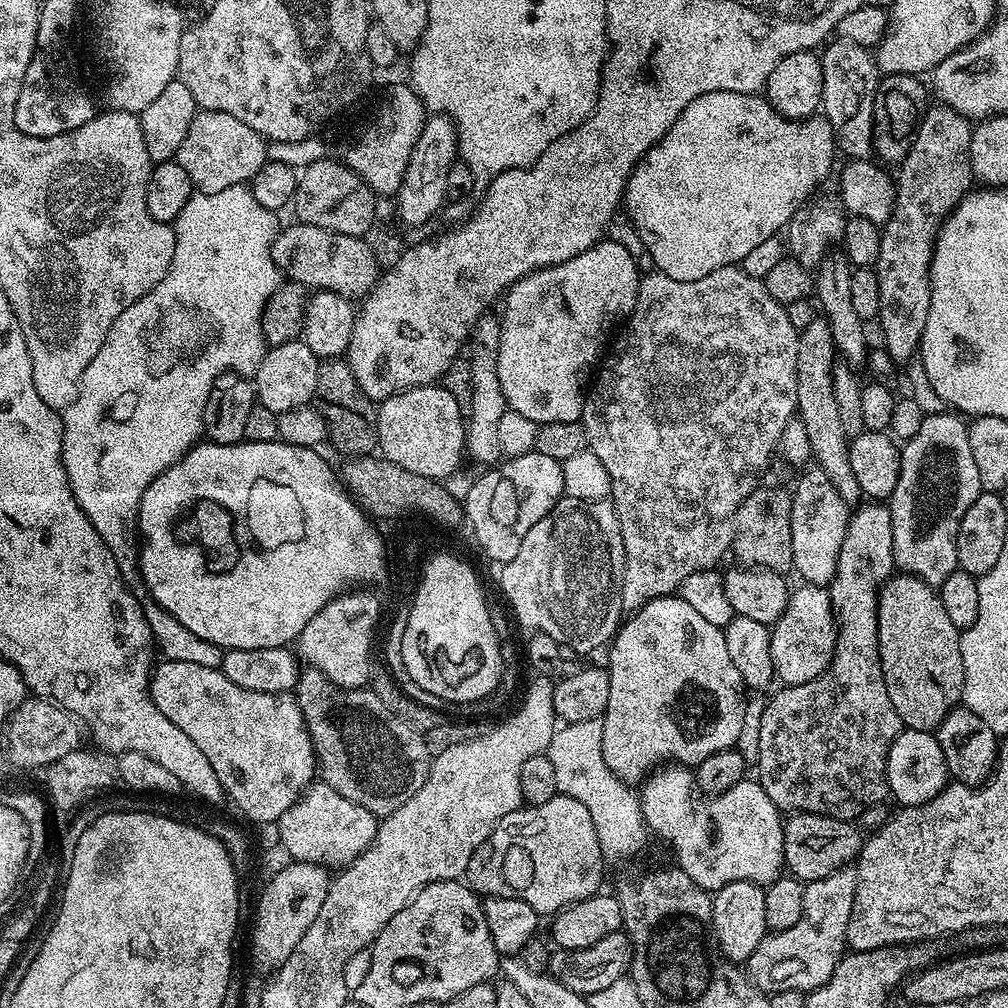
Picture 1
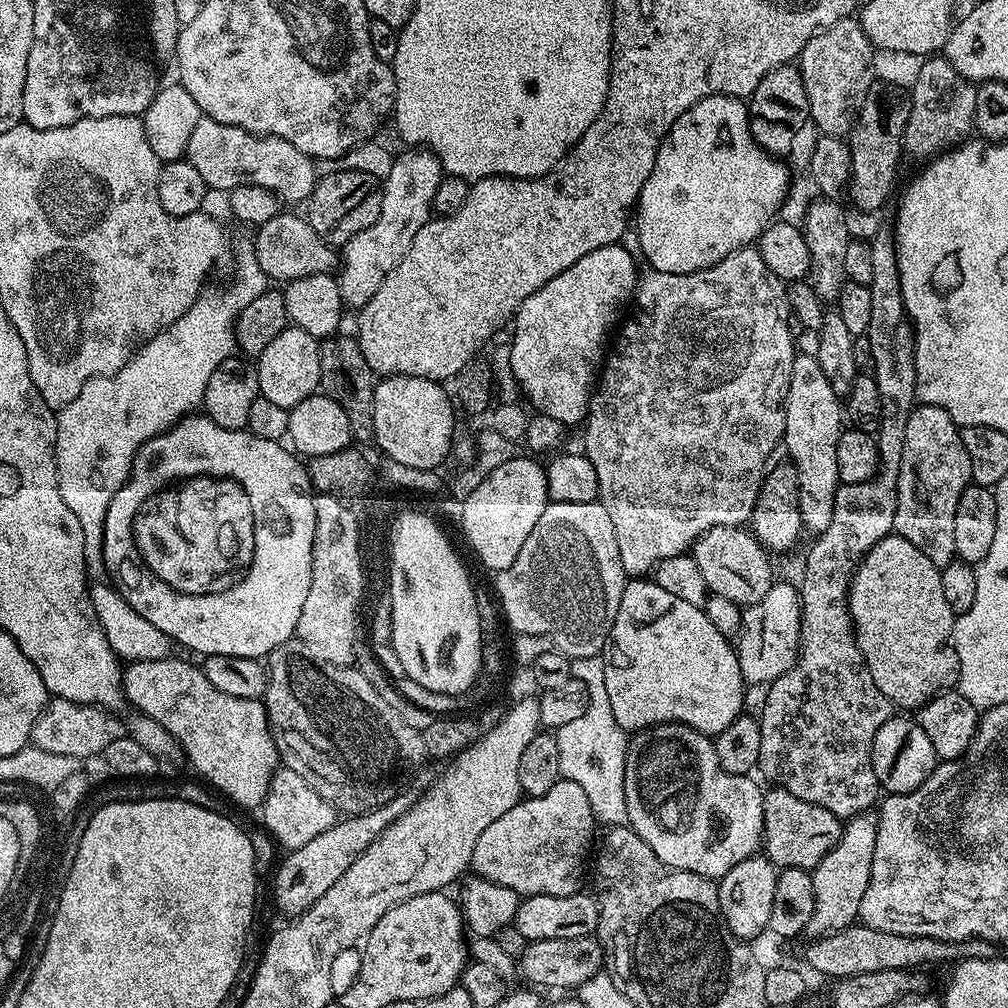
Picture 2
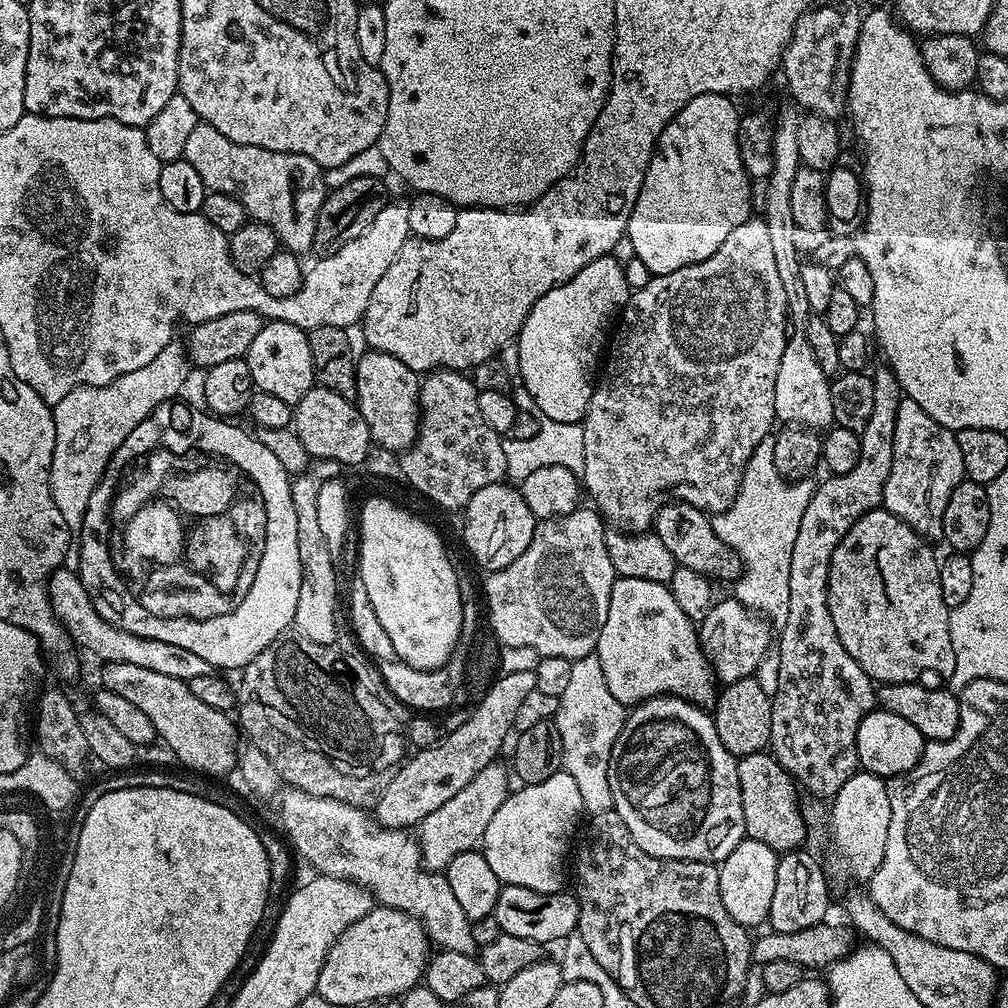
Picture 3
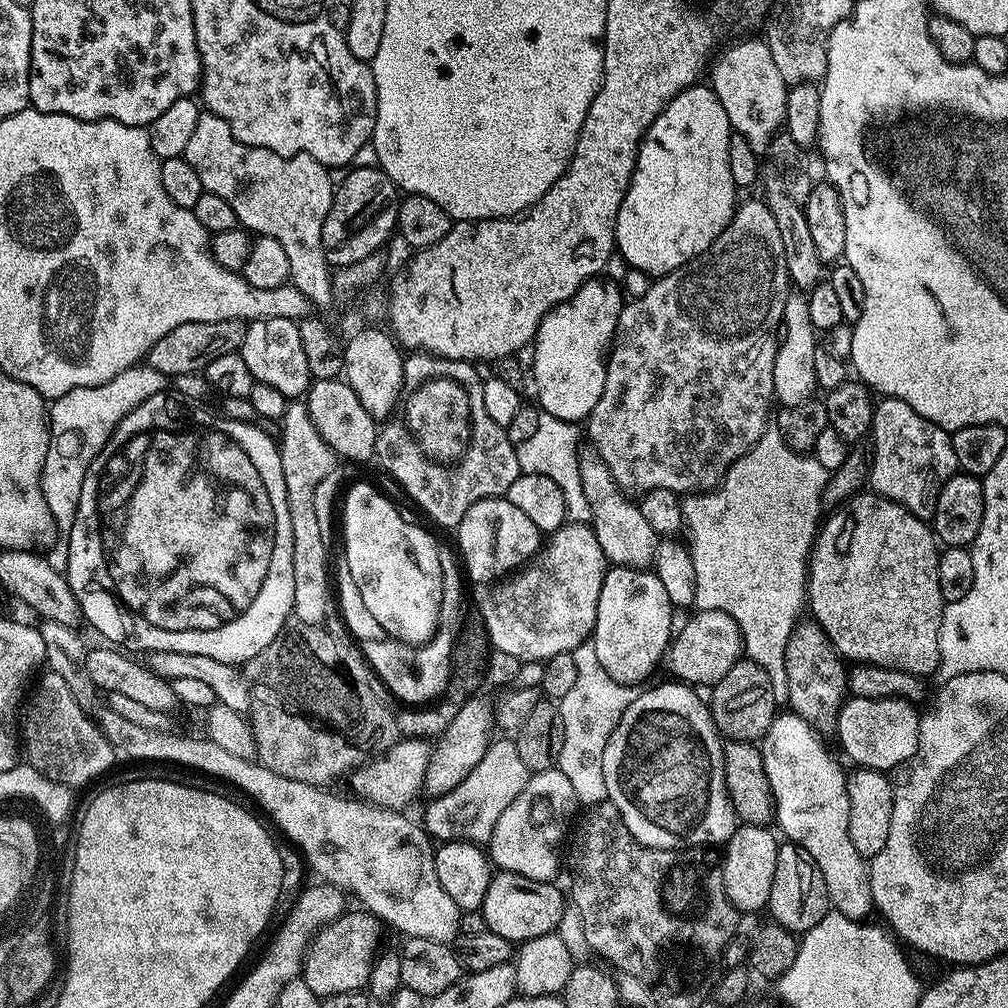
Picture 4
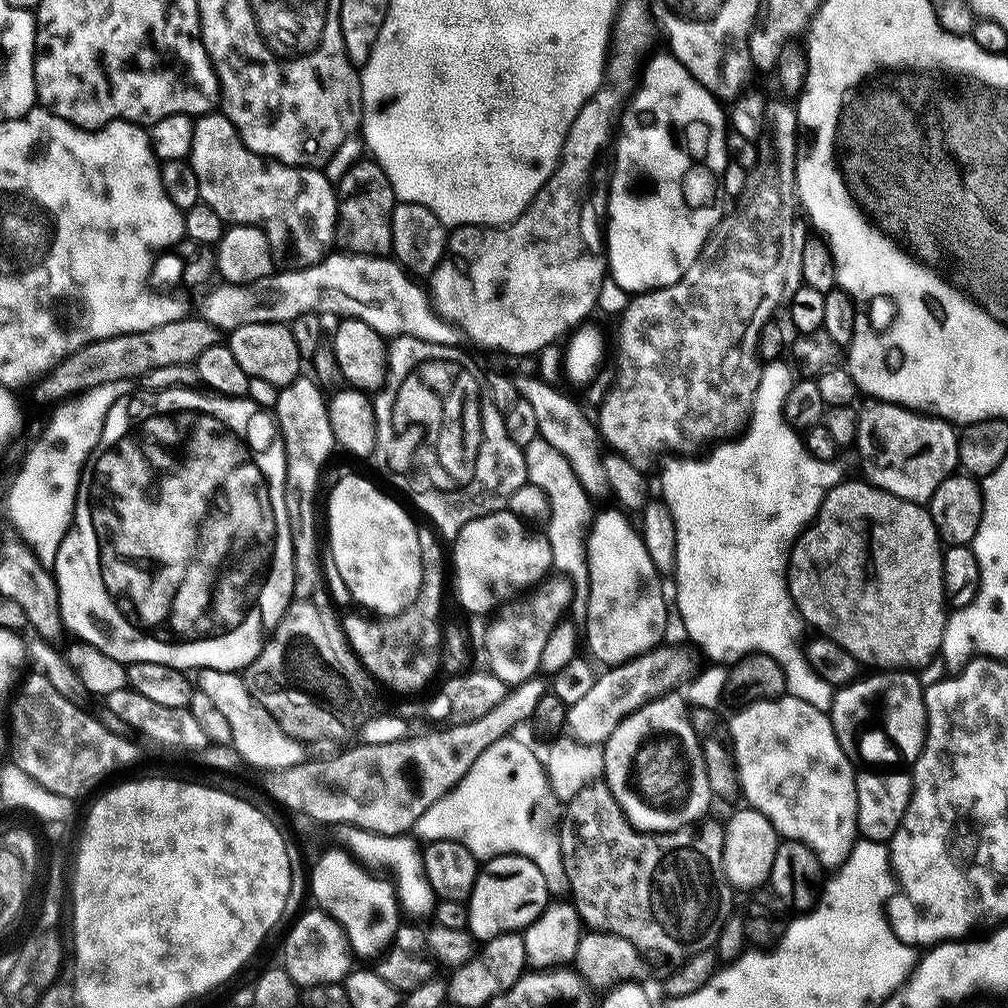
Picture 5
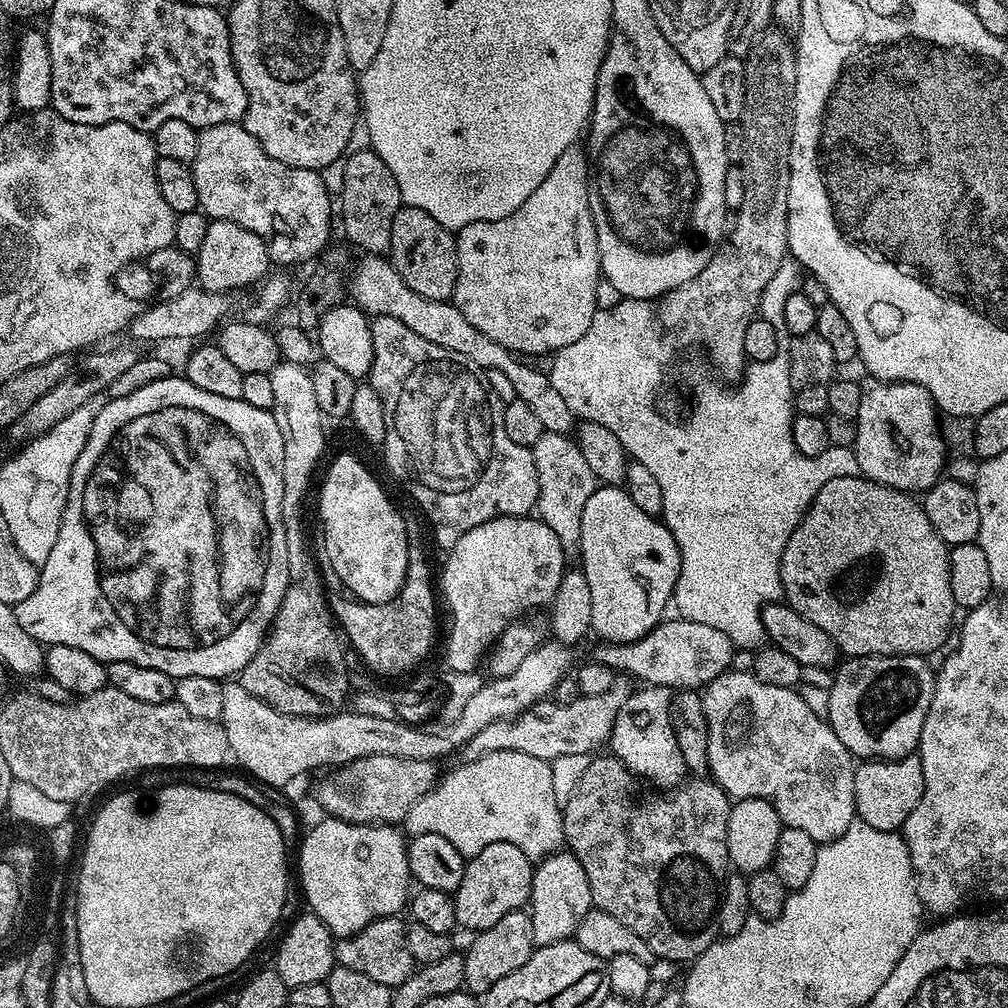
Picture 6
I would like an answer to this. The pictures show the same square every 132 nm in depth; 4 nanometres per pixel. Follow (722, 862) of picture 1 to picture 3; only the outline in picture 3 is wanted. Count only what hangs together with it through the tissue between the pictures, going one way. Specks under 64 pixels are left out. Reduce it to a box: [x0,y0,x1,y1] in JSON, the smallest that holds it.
[608,696,745,862]

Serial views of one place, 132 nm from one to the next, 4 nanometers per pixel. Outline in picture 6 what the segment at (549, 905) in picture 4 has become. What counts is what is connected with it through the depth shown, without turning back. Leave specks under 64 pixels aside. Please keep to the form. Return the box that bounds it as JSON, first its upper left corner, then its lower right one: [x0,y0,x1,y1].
[454,842,533,933]

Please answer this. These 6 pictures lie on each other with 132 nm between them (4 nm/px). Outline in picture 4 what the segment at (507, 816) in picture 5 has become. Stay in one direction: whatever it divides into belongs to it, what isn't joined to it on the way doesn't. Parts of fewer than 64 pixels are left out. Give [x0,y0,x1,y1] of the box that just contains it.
[422,738,526,842]

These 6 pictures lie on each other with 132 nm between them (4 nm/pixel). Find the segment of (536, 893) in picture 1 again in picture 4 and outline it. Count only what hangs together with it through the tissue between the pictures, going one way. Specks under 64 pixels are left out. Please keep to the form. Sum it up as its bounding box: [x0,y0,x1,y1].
[491,767,578,881]

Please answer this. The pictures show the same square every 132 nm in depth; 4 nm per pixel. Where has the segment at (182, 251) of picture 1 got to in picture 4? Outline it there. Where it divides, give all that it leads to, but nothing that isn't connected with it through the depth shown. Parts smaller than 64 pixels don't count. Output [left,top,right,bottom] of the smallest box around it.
[40,366,166,534]

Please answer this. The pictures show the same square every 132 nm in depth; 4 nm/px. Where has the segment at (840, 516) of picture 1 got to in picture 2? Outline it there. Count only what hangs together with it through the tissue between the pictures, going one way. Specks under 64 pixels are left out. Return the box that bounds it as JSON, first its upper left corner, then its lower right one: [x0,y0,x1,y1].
[783,354,842,534]

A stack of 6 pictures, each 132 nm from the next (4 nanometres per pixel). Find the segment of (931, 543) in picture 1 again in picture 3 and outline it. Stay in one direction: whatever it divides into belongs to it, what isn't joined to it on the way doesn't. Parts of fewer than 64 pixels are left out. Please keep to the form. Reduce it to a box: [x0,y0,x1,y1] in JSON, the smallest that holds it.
[883,399,963,541]

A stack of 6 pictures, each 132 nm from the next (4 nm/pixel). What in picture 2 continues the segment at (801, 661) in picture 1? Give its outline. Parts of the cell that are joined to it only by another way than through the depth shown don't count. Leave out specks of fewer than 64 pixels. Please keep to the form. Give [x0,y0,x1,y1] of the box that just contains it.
[734,583,800,685]

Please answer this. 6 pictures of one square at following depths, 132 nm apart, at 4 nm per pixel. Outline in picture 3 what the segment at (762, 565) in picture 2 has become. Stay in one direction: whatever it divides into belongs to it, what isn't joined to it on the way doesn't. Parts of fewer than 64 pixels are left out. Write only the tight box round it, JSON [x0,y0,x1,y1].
[654,502,742,578]

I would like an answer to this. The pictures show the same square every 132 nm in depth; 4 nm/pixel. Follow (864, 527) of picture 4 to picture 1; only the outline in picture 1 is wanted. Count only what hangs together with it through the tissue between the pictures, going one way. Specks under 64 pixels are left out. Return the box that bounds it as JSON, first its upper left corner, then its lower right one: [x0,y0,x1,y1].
[876,574,964,732]

